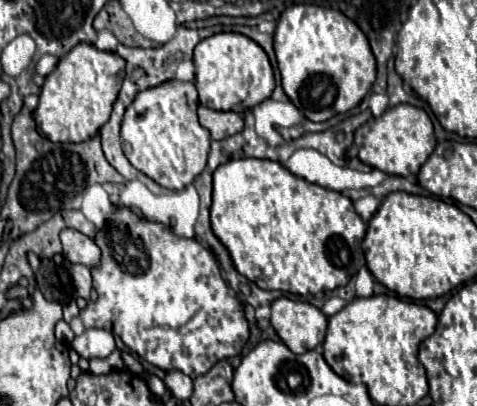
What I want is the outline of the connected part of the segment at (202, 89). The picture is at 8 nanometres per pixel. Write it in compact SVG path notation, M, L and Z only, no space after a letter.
M220 32L200 40L194 48L194 66L200 104L208 108L242 114L260 104L260 100L270 98L274 90L274 72L266 52L244 34Z

